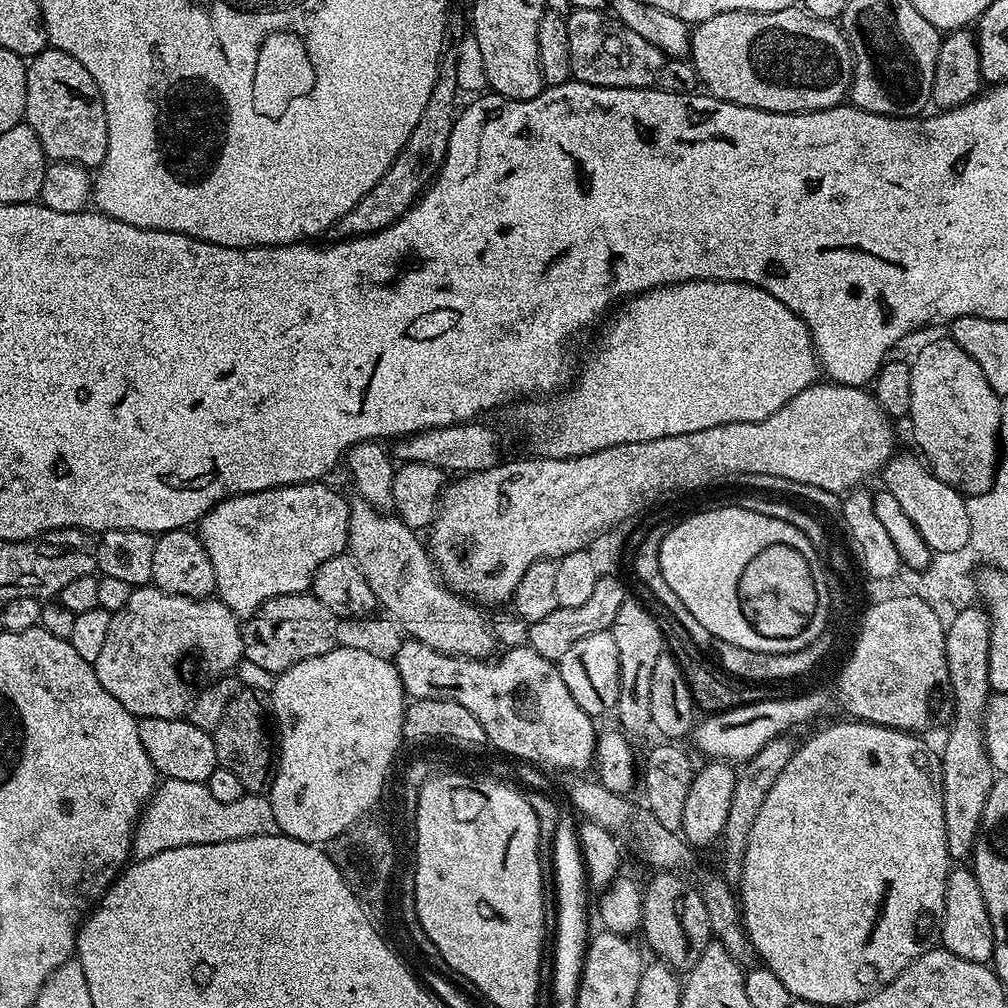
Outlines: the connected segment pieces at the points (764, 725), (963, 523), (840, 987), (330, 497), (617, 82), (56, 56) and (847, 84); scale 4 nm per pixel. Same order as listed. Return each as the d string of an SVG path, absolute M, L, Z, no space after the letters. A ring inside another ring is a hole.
M808 692L787 696L781 700L759 700L753 704L743 704L725 712L713 712L703 717L704 721L697 723L694 728L694 747L702 751L705 757L716 762L743 762L754 758L766 742L791 733L791 728L812 720L828 704L824 696L816 692Z
M893 454L883 466L883 476L883 491L894 494L898 506L902 506L903 512L910 517L910 522L914 522L914 530L918 530L922 542L926 542L933 554L957 552L968 544L970 514L966 514L968 502L964 493L933 476L931 468L919 455Z
M847 722L848 724L832 724L829 728L821 730L817 736L812 736L804 745L797 747L792 756L786 762L786 770L778 774L778 782L774 782L774 787L770 789L770 794L766 794L766 802L762 802L762 811L754 822L754 830L750 830L750 842L746 846L744 855L744 869L740 875L738 885L738 901L744 917L744 928L748 932L750 942L756 948L757 957L770 969L778 978L782 978L782 986L790 990L790 994L798 1000L806 1002L818 1002L821 1006L828 1004L844 1004L851 1006L854 1002L865 1000L867 996L873 996L878 989L884 988L899 974L903 968L910 966L913 960L918 959L924 952L929 952L931 948L940 940L940 922L944 918L944 891L950 871L950 857L946 846L946 818L942 810L942 778L940 777L940 761L926 745L920 741L919 735L911 732L902 732L898 728L883 728L881 724L869 724L867 722Z
M328 482L287 484L218 502L198 521L198 535L214 570L215 595L237 618L247 618L270 598L307 593L318 566L347 549L349 511L349 501L344 501Z
M573 8L566 19L570 30L570 66L575 79L581 80L583 84L603 88L650 88L655 85L666 59L658 46L650 46L646 38L634 34L634 30L630 30L604 10Z
M47 46L27 61L24 120L38 134L49 161L65 160L89 170L99 169L106 158L108 131L102 94L86 66L62 50Z
M797 6L795 8L787 8L786 10L774 10L773 12L723 12L709 20L699 21L691 29L691 33L692 47L690 49L690 59L700 76L701 85L711 95L731 104L757 108L767 112L821 112L827 108L843 105L852 87L852 51L839 23L823 20L822 18L814 18L810 13L805 12L803 7Z

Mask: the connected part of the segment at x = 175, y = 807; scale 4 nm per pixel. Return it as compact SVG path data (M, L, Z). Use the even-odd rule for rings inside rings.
M165 779L144 805L132 833L132 852L141 860L166 850L191 844L234 842L255 836L275 836L280 832L267 795L245 794L238 802L218 802L207 784Z

